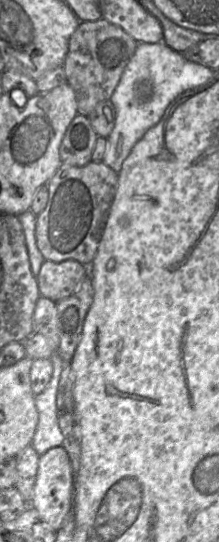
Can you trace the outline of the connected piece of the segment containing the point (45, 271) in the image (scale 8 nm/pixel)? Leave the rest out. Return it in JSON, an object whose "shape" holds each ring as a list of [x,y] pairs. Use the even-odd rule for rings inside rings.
{"shape":[[[45,260],[37,276],[41,296],[58,302],[72,295],[89,276],[89,268],[75,260]]]}

